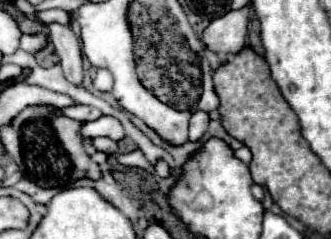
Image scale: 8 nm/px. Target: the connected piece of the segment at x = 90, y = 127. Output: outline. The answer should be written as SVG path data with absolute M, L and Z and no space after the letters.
M101 116L101 118L93 120L93 122L85 122L81 126L81 134L85 138L97 138L97 136L105 136L105 138L111 138L111 140L125 138L121 122L117 118L113 118L113 116Z

